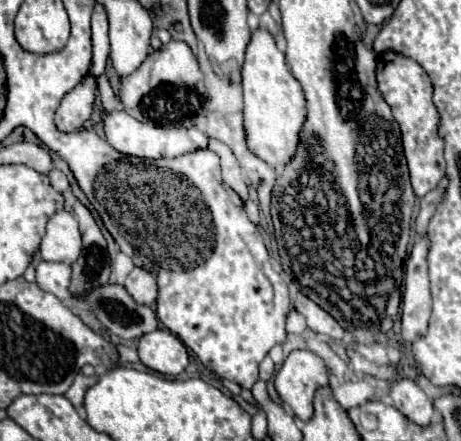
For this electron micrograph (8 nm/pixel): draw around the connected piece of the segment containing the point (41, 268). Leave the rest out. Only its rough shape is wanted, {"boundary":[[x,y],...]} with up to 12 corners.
{"boundary":[[41,261],[35,281],[61,301],[71,299],[71,267]]}

